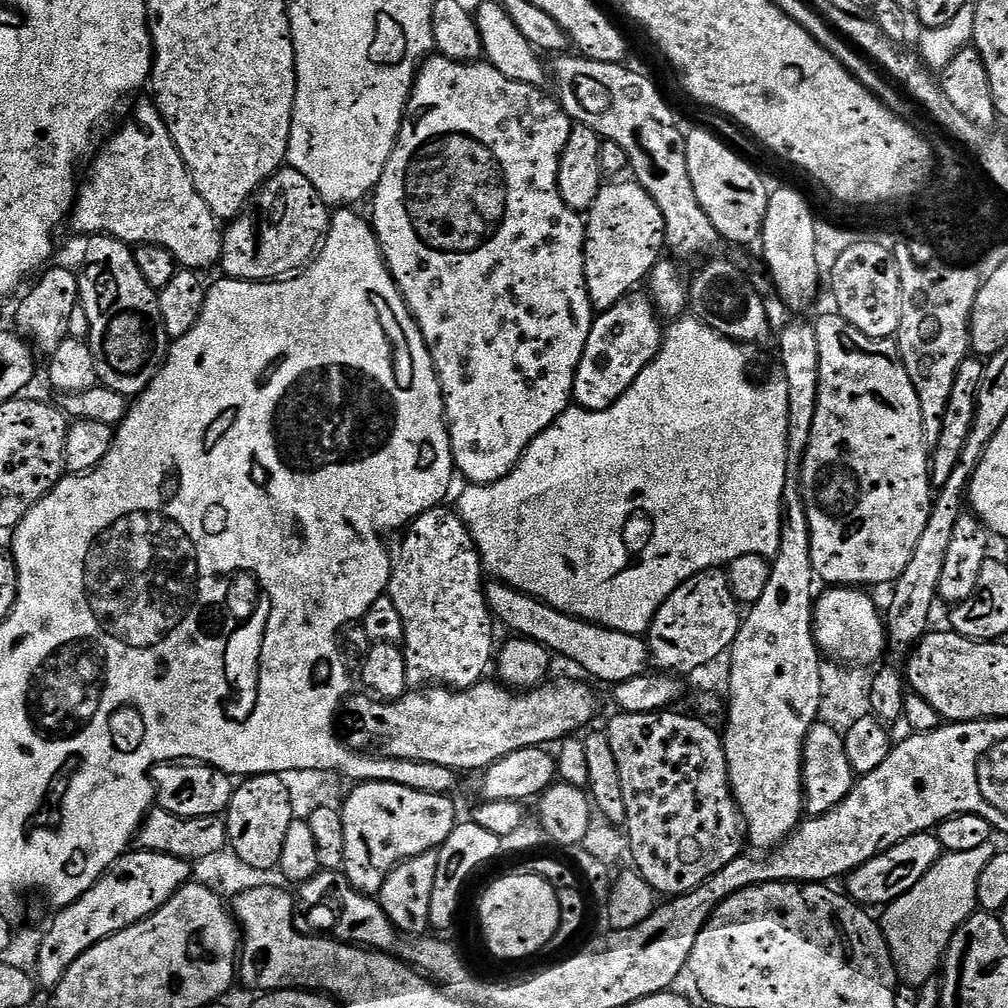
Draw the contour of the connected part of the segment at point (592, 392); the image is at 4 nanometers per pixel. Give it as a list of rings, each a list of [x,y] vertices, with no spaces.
[[[629,294],[623,296],[617,304],[610,306],[610,310],[599,313],[593,319],[590,338],[586,342],[586,350],[580,359],[580,365],[576,371],[574,386],[572,387],[573,401],[579,407],[588,408],[591,412],[606,410],[614,402],[618,402],[618,398],[622,398],[622,394],[626,394],[626,390],[630,390],[630,386],[636,381],[638,374],[642,374],[642,370],[646,370],[646,366],[650,366],[652,359],[659,354],[665,333],[662,324],[660,328],[662,317],[656,311],[651,295],[640,295]]]

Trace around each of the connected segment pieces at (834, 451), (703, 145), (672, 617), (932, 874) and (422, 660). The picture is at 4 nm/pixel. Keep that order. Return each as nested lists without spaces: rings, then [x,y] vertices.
[[[829,310],[825,316],[815,317],[818,334],[818,358],[820,359],[820,389],[818,390],[818,406],[814,414],[814,426],[810,430],[810,442],[804,455],[804,465],[800,468],[800,483],[804,486],[806,514],[810,522],[810,562],[821,581],[828,586],[868,586],[864,584],[888,584],[897,581],[907,563],[914,554],[918,540],[926,529],[930,518],[934,489],[930,479],[930,441],[924,434],[922,426],[922,410],[918,406],[918,394],[914,390],[914,382],[910,382],[910,374],[906,374],[906,366],[900,357],[900,350],[895,339],[875,340],[866,338],[862,330],[850,326],[846,318]]]
[[[704,128],[687,133],[686,162],[690,166],[690,182],[694,182],[694,194],[698,194],[702,210],[706,210],[721,237],[736,244],[752,244],[755,240],[757,243],[764,231],[770,195],[770,188],[764,185],[759,170],[747,164],[734,149],[727,148],[714,133]]]
[[[723,567],[708,568],[691,576],[658,610],[652,627],[646,633],[650,660],[661,673],[689,674],[698,666],[729,650],[738,638],[742,605],[736,601],[730,588],[727,571]]]
[[[987,843],[962,853],[945,851],[913,889],[883,909],[884,941],[892,953],[899,979],[905,985],[919,986],[937,975],[953,934],[977,911],[978,882],[982,870],[990,866],[994,855],[992,847]]]
[[[448,506],[432,508],[429,512],[424,512],[417,520],[413,520],[407,525],[406,531],[403,533],[404,541],[400,544],[400,553],[395,553],[394,563],[392,566],[392,576],[388,580],[387,595],[394,602],[394,606],[398,606],[398,614],[402,614],[402,622],[404,623],[404,661],[408,667],[408,682],[412,686],[443,686],[453,690],[463,690],[472,688],[475,684],[481,683],[485,679],[484,671],[488,668],[488,663],[493,663],[494,649],[497,647],[498,640],[492,637],[492,624],[494,625],[494,617],[488,609],[488,603],[484,597],[484,589],[486,587],[486,569],[480,562],[480,551],[476,548],[476,543],[472,541],[472,535],[467,526],[462,522],[459,512]]]

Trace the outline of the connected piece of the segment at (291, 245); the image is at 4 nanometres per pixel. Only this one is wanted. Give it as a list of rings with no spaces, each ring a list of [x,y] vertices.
[[[287,166],[275,172],[266,183],[264,183],[259,190],[256,191],[256,195],[252,197],[247,209],[240,213],[235,220],[231,221],[223,229],[222,239],[224,242],[224,248],[220,252],[219,267],[224,268],[223,275],[233,280],[258,280],[261,282],[267,282],[270,280],[278,280],[281,278],[291,277],[293,274],[299,273],[301,269],[305,267],[317,255],[318,249],[324,242],[324,237],[328,234],[328,226],[330,223],[330,208],[329,205],[324,203],[324,199],[318,194],[318,190],[314,190],[314,186],[310,182],[310,178],[305,178],[302,174],[298,174],[298,170],[289,168]]]

